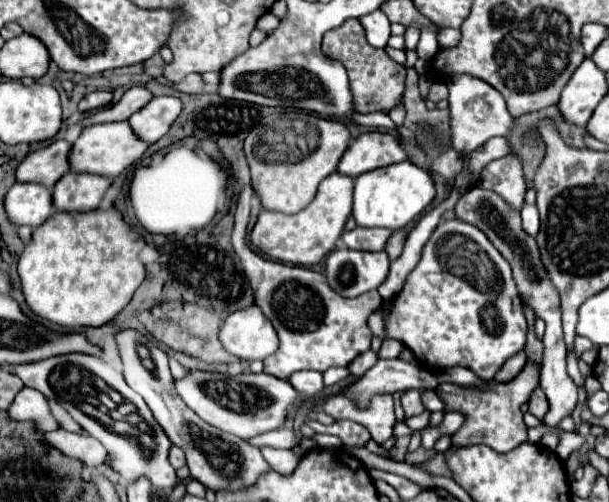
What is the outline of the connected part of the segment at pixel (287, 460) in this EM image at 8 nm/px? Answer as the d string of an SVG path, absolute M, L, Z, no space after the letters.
M260 447L264 459L268 463L272 463L274 471L280 473L280 475L290 475L298 461L300 461L300 455L294 455L292 451L286 451L286 449L274 449L274 447Z

